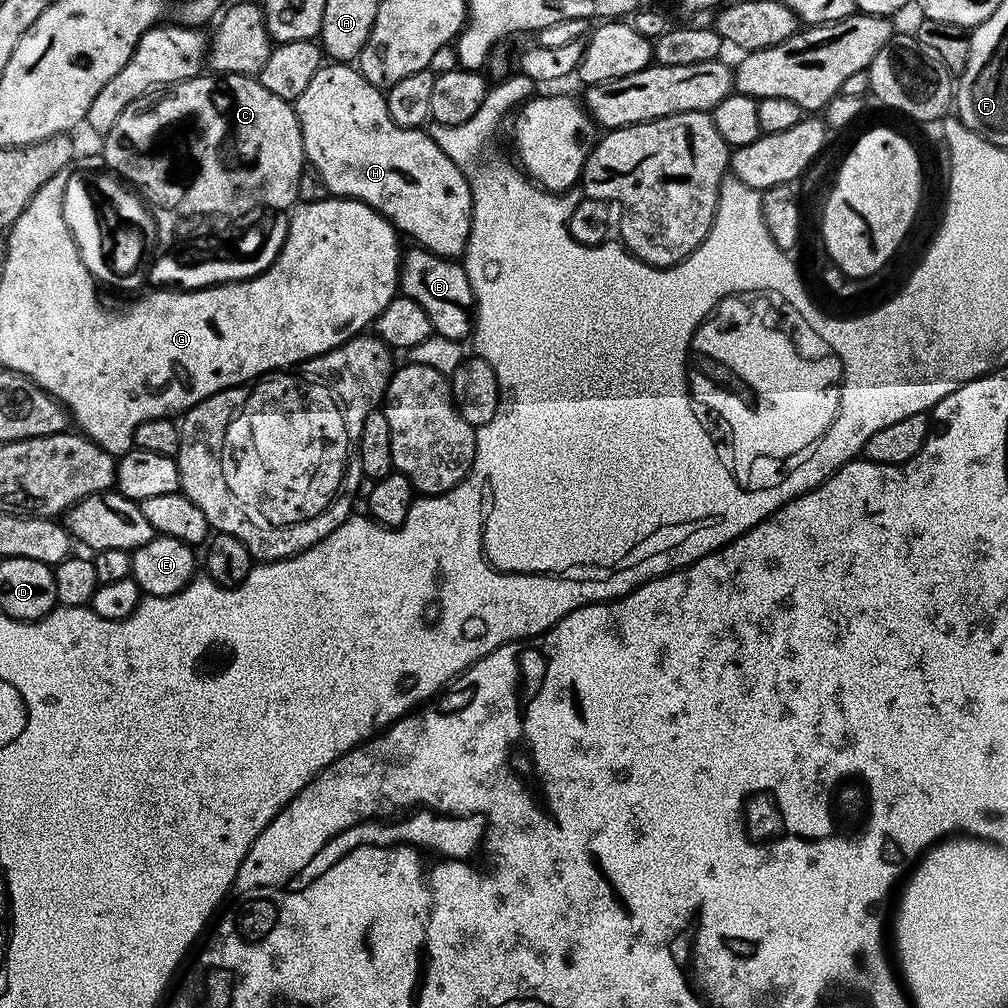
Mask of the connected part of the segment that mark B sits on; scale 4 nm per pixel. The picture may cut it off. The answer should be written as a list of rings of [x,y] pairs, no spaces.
[[[419,246],[413,247],[413,249],[413,252],[405,251],[402,256],[398,281],[399,291],[403,295],[414,298],[414,302],[418,302],[418,306],[422,306],[422,310],[426,310],[426,314],[430,314],[430,322],[435,335],[445,336],[459,342],[466,341],[467,336],[469,339],[473,335],[476,323],[476,295],[470,286],[470,278],[466,274],[463,263],[446,256],[439,256]]]

